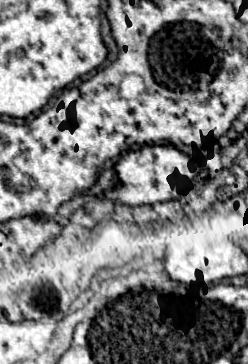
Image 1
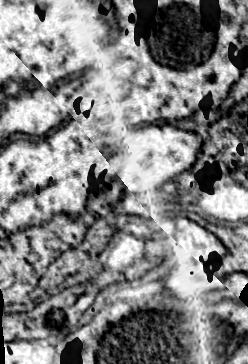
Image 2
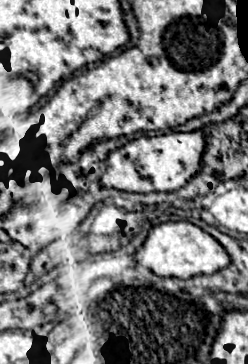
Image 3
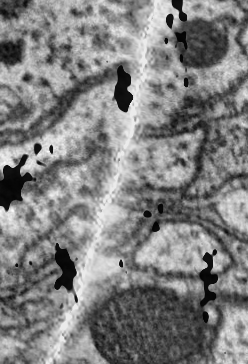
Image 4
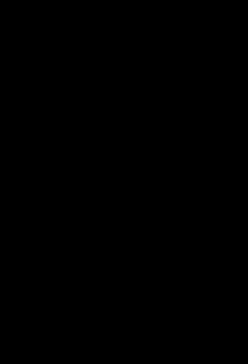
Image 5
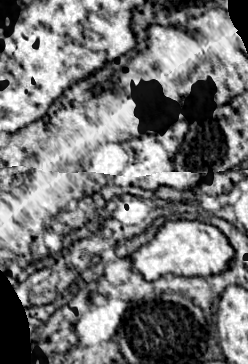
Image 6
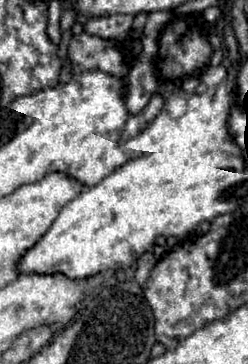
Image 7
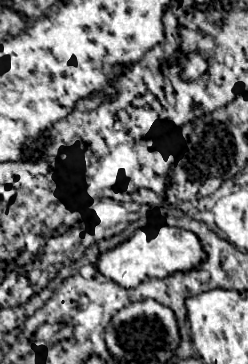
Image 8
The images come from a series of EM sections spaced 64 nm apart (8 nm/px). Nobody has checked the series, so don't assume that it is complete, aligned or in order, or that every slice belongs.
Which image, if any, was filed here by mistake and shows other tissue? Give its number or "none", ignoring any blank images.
7

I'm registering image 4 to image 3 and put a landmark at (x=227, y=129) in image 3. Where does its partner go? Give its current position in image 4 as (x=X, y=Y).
(x=233, y=129)

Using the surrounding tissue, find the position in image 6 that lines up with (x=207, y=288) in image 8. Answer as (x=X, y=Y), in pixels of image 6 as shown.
(x=228, y=282)

